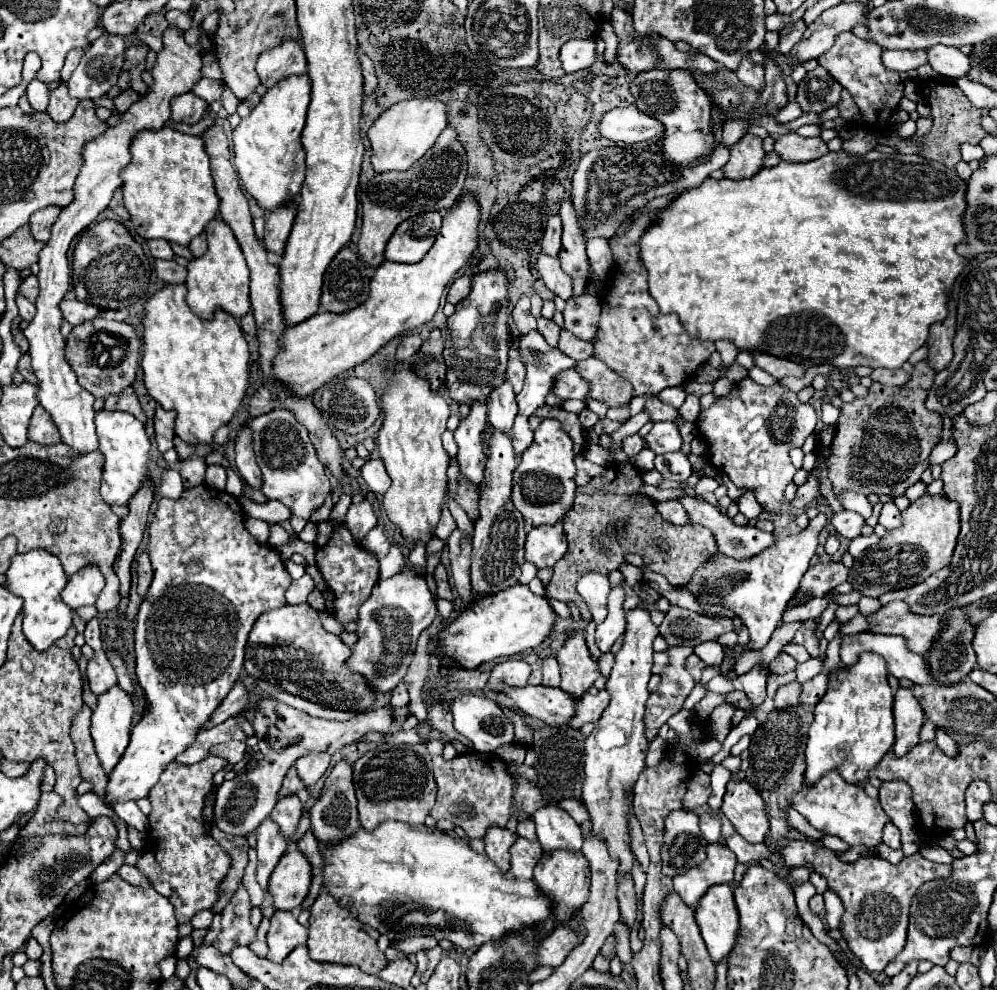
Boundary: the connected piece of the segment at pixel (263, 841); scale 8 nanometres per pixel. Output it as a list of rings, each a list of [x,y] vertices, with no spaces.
[[[269,818],[265,822],[261,822],[261,826],[257,828],[257,882],[261,884],[261,888],[267,892],[269,886],[269,878],[277,866],[277,862],[281,860],[281,856],[287,850],[287,842],[285,838],[279,834],[277,824],[273,824]]]

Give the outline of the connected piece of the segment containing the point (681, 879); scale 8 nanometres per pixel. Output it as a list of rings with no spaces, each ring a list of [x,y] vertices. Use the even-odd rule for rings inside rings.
[[[723,844],[707,846],[707,860],[673,878],[673,890],[689,908],[697,908],[703,894],[715,884],[731,884],[737,858]]]

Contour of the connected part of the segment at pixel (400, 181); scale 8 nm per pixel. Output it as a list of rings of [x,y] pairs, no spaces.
[[[447,126],[433,144],[433,148],[427,150],[425,158],[421,158],[409,170],[377,174],[369,184],[361,186],[359,192],[363,208],[363,228],[359,236],[361,258],[369,266],[379,266],[385,260],[383,250],[387,240],[403,220],[429,210],[449,210],[461,196],[465,174],[467,174],[465,150],[455,138],[455,130]]]

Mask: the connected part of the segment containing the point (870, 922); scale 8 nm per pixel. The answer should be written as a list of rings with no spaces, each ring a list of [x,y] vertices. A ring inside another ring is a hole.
[[[765,838],[765,844],[783,856],[787,866],[801,866],[809,864],[815,872],[819,872],[827,884],[829,890],[833,890],[843,906],[845,914],[841,920],[843,936],[849,944],[849,950],[861,960],[861,964],[869,972],[883,972],[895,954],[899,954],[905,946],[905,934],[907,934],[907,918],[909,918],[909,906],[917,890],[927,880],[937,878],[949,878],[951,866],[949,864],[937,864],[921,856],[921,852],[915,852],[913,856],[905,856],[899,864],[889,864],[877,854],[861,856],[857,862],[843,862],[839,856],[823,846],[817,846],[813,840],[791,840],[787,846],[779,848],[773,838]]]

